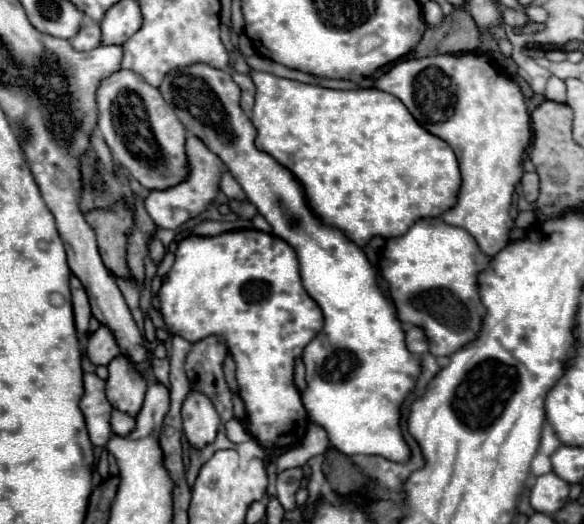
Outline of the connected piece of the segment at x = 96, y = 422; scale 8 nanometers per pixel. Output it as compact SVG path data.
M85 373L85 395L81 397L81 411L85 415L89 439L93 445L107 445L111 439L111 403L105 395L105 381L95 373Z

